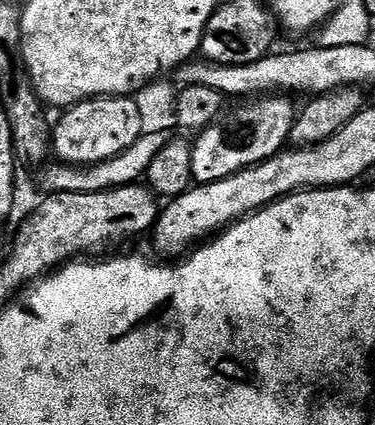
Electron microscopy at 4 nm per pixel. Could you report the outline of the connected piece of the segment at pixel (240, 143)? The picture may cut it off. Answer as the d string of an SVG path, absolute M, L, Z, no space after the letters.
M285 94L253 98L248 102L238 103L241 104L238 108L230 107L209 127L201 129L192 141L191 170L194 181L197 184L219 182L231 174L243 171L244 168L254 168L282 151L289 144L295 119L295 107L293 108L289 100L292 99Z

